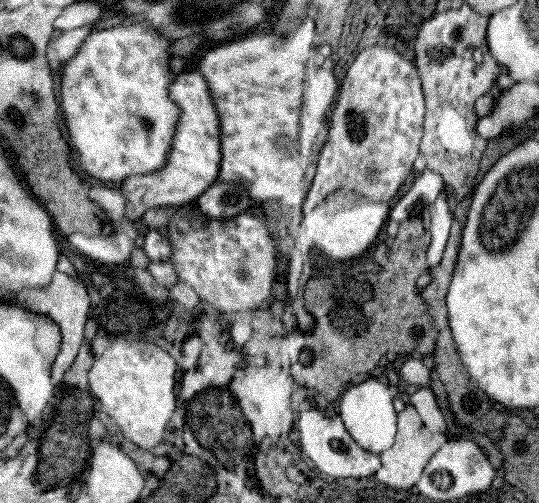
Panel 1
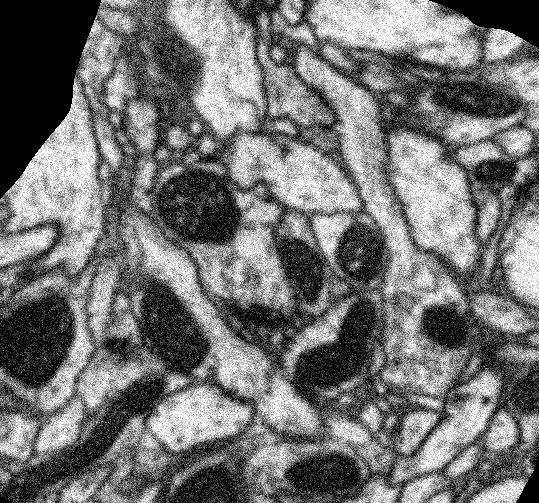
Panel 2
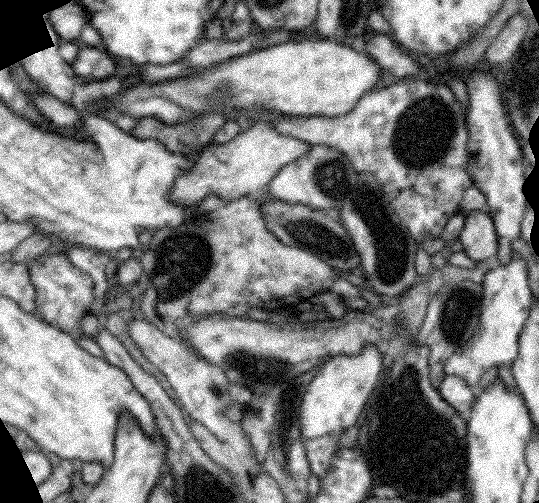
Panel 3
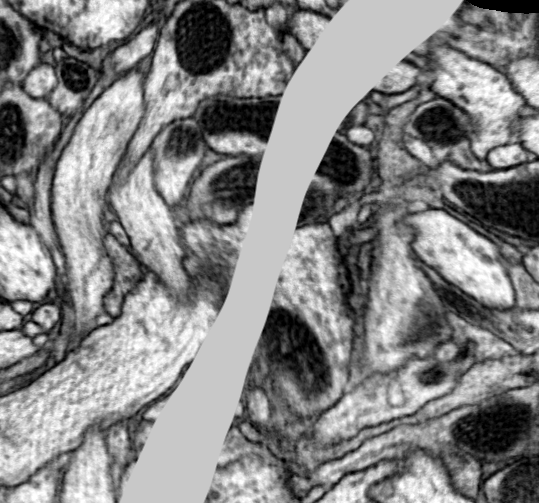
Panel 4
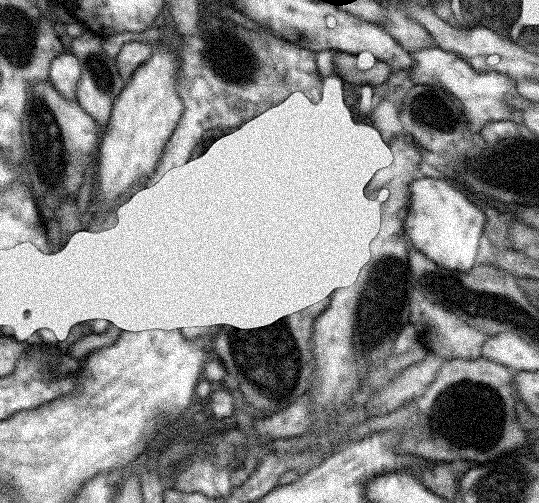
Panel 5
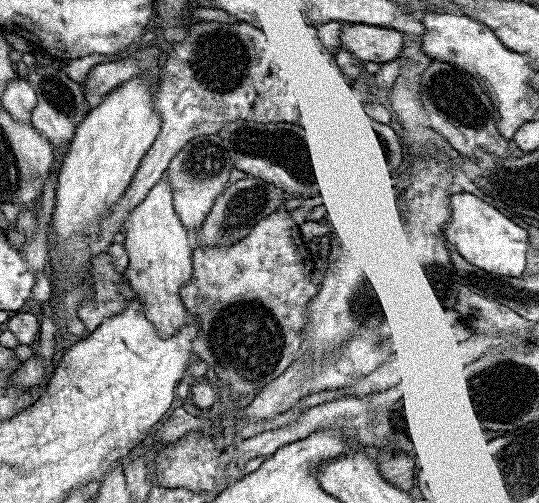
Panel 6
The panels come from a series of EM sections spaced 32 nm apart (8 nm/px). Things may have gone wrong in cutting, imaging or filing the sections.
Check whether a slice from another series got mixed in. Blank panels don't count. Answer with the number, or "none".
1

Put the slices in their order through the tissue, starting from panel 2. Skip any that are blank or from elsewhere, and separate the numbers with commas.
2, 5, 6, 3, 4

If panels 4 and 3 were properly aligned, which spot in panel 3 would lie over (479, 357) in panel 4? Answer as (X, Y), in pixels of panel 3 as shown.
(248, 424)

